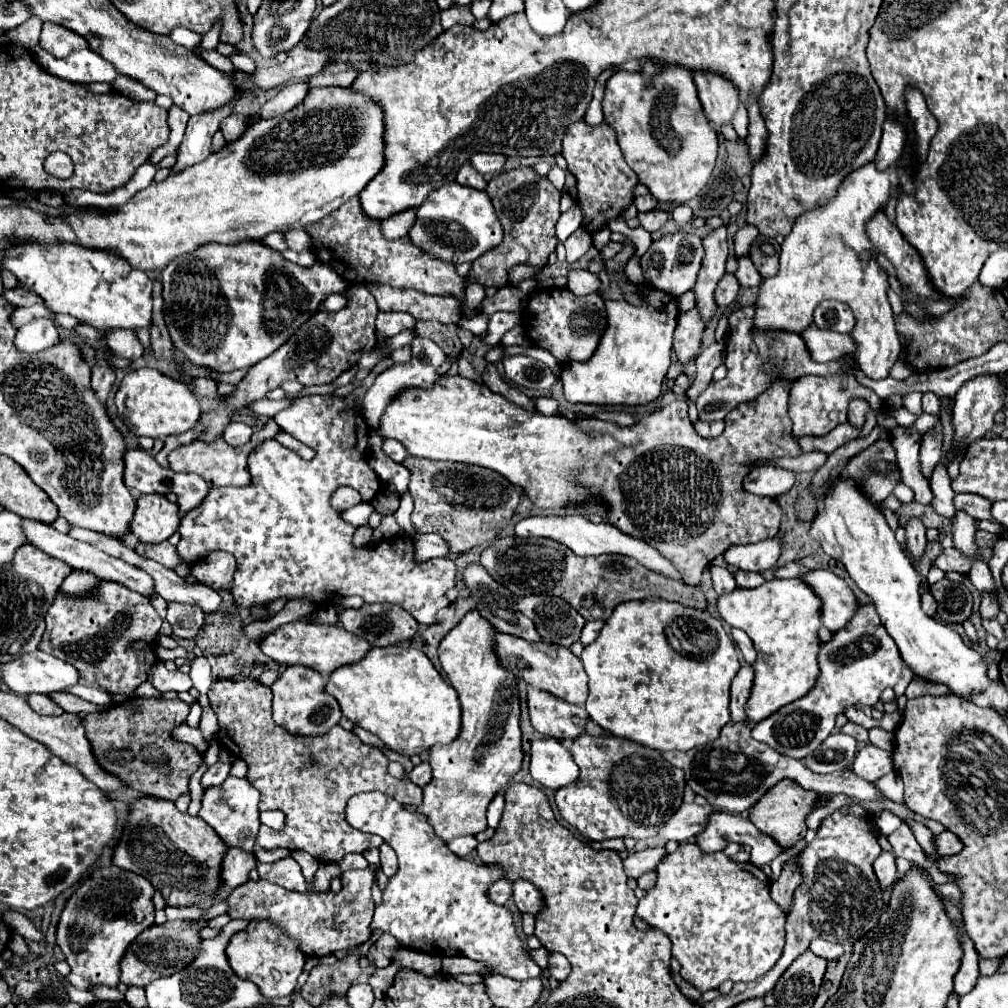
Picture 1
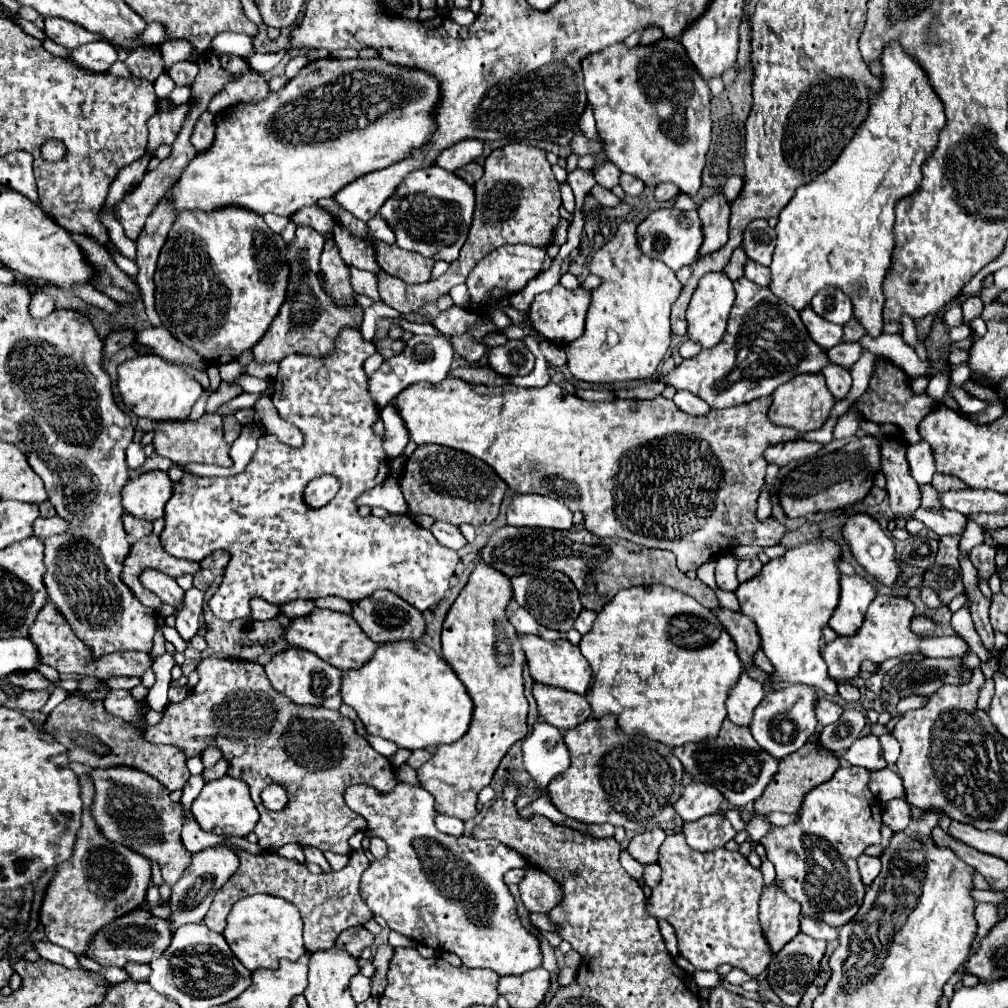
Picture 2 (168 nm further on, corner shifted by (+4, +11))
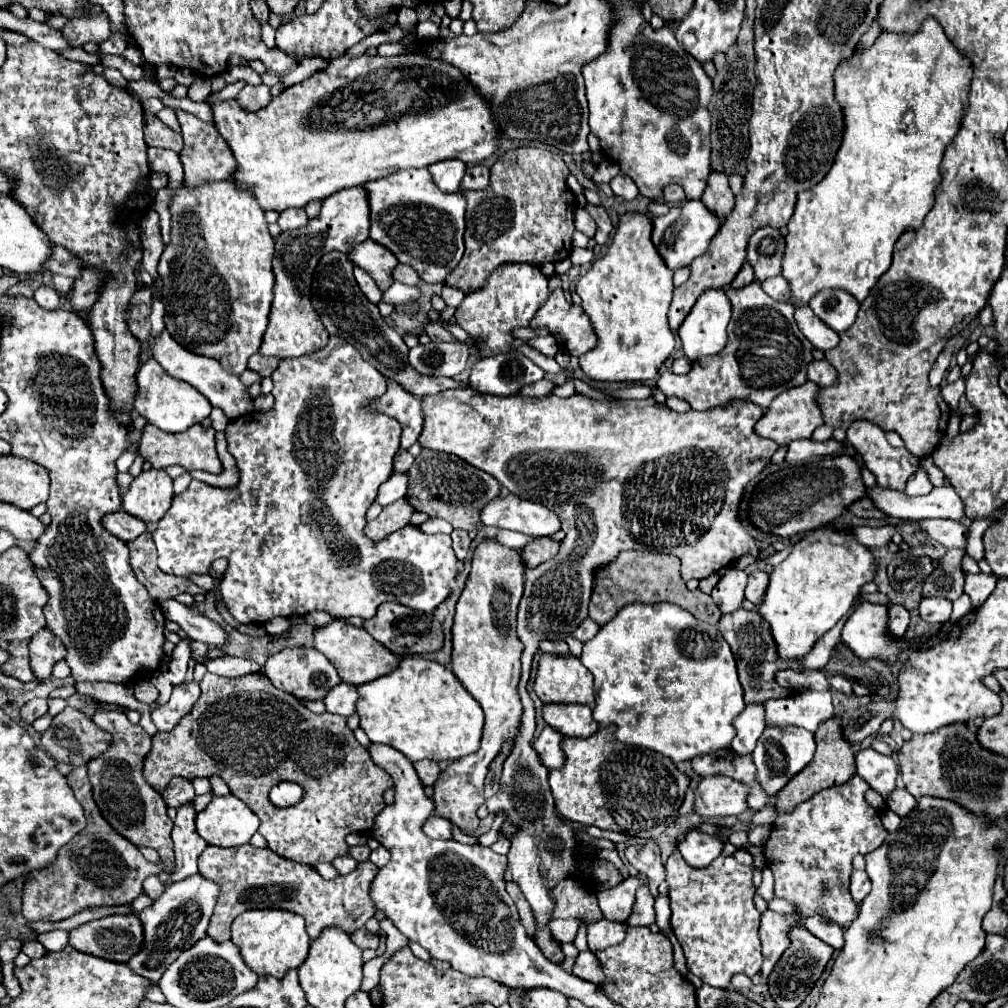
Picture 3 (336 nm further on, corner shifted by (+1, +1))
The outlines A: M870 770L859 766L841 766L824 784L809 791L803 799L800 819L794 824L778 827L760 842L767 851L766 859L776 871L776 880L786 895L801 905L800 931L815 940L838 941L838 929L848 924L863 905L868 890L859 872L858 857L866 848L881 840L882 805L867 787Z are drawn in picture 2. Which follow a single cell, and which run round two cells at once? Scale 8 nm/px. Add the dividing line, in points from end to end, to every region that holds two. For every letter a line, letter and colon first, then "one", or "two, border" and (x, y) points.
A: two, border (800, 919), (802, 917), (819, 919), (837, 929)

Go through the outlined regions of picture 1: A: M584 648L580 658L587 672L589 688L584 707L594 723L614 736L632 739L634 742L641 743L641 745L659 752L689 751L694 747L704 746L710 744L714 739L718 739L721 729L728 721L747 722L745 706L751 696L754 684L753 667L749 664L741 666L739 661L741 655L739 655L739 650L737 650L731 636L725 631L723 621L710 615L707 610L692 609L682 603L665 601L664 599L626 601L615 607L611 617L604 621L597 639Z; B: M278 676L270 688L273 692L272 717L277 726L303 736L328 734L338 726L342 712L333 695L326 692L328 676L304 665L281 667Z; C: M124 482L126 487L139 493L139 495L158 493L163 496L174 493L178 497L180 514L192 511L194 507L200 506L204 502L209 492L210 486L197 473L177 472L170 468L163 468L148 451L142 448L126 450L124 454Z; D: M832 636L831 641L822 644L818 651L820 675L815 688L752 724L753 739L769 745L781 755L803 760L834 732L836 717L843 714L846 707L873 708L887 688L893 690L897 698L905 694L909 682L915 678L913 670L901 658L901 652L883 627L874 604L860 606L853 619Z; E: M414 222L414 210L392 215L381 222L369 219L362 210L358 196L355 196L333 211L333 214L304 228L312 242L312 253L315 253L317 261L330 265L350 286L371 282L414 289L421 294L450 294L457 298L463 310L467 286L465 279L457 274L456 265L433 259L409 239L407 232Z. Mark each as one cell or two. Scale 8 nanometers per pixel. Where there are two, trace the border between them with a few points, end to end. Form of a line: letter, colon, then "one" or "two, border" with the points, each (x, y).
A: two, border (742, 666), (731, 679), (729, 685), (728, 709), (731, 719)
B: one
C: one
D: one
E: two, border (380, 222), (379, 228), (387, 239), (392, 240), (406, 236)

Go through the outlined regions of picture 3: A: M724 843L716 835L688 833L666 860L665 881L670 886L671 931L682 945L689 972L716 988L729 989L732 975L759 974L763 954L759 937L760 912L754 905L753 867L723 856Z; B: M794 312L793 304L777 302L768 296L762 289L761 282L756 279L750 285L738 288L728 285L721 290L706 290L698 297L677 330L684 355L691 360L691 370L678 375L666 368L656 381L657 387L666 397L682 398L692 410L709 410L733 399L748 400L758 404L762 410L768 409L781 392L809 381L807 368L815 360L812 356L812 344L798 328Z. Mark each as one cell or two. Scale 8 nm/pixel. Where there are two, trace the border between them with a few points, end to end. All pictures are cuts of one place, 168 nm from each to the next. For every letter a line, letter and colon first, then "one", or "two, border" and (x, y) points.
A: two, border (677, 848), (680, 856), (693, 868), (704, 867), (721, 855)
B: two, border (724, 289), (731, 306), (725, 346), (719, 352), (698, 357), (691, 363)

